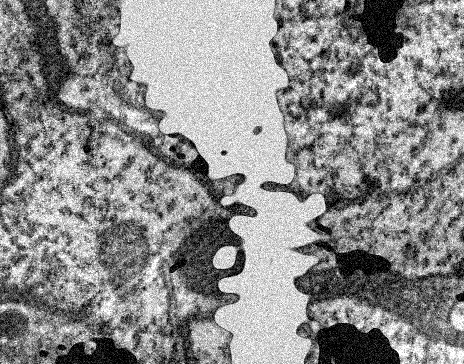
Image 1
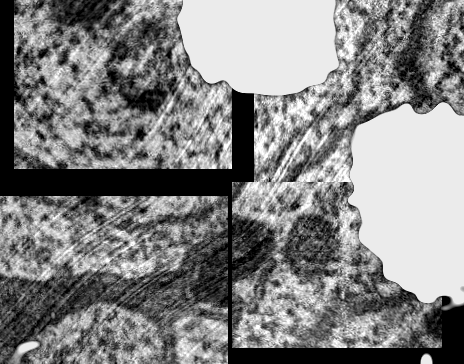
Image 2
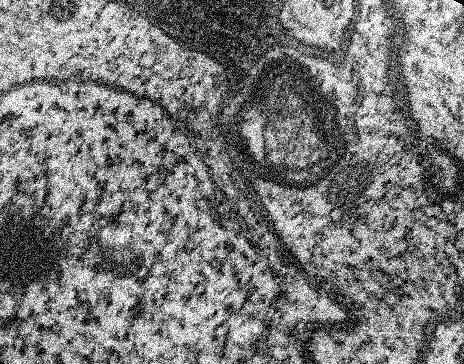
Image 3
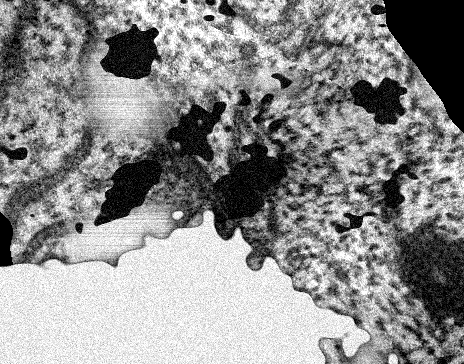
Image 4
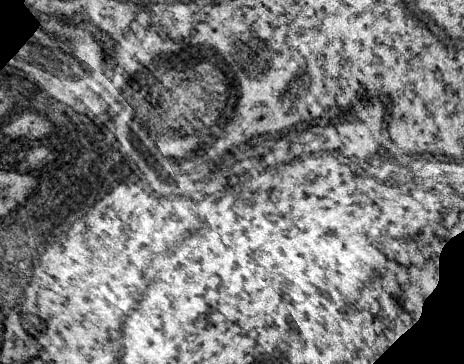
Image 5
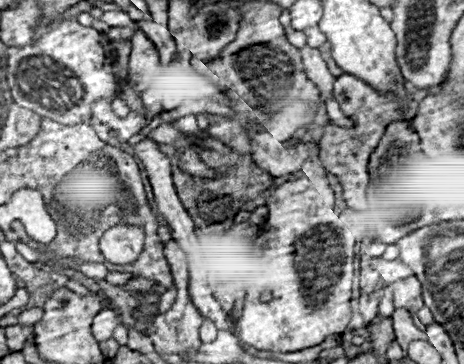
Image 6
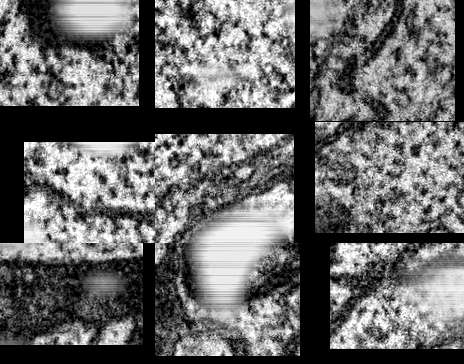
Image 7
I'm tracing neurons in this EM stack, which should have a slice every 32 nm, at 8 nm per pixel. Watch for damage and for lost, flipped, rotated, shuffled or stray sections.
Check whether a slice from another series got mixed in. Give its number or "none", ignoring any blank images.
6

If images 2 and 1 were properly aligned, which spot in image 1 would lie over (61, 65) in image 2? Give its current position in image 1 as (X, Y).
(403, 77)

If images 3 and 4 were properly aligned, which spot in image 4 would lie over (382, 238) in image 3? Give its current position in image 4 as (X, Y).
(176, 46)

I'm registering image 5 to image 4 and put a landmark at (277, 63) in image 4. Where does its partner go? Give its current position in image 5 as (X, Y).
(369, 139)

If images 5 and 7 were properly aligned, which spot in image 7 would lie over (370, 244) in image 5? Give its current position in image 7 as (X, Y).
(265, 6)

